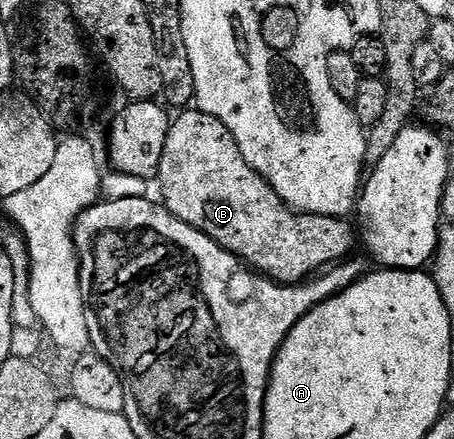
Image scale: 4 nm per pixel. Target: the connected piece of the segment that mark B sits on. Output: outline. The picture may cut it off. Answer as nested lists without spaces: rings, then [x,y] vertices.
[[[188,108],[172,118],[172,127],[166,136],[166,148],[162,152],[162,164],[158,175],[162,204],[178,220],[198,228],[210,240],[226,248],[234,256],[238,256],[257,274],[271,278],[286,286],[294,286],[298,282],[307,282],[309,278],[333,267],[337,262],[345,261],[348,254],[358,246],[358,234],[351,221],[343,218],[327,218],[317,214],[302,214],[286,205],[274,188],[264,177],[240,154],[238,144],[222,124],[214,116],[202,112],[199,108]]]

